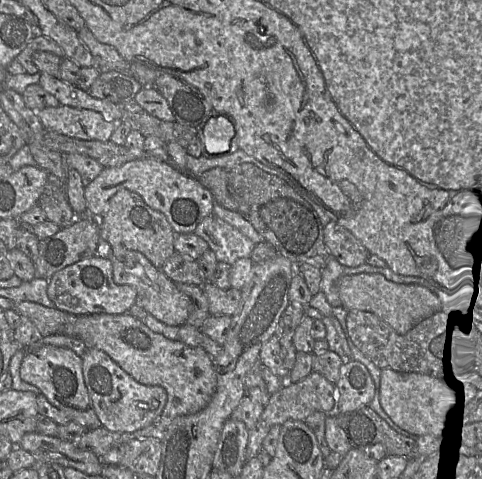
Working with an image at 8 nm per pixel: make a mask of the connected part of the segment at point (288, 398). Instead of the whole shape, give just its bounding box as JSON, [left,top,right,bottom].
[246,371,336,460]

